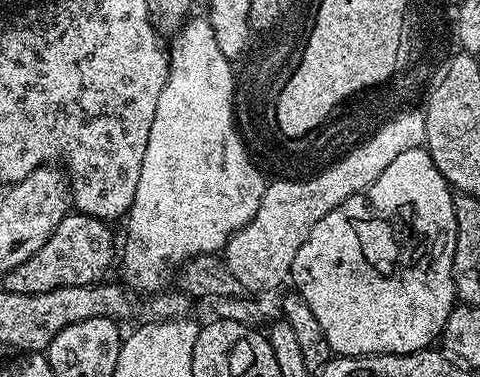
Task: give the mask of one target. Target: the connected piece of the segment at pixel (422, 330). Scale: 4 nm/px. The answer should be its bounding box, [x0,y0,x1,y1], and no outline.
[291,146,457,358]

